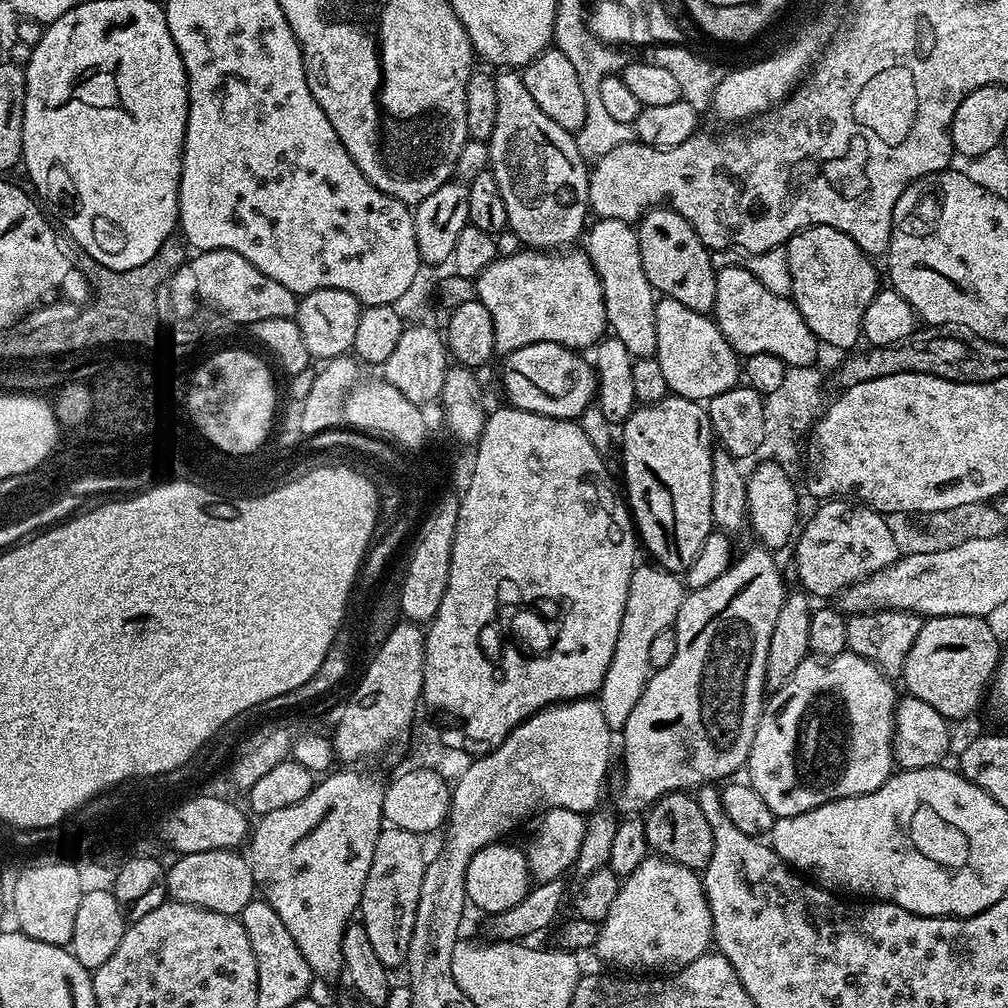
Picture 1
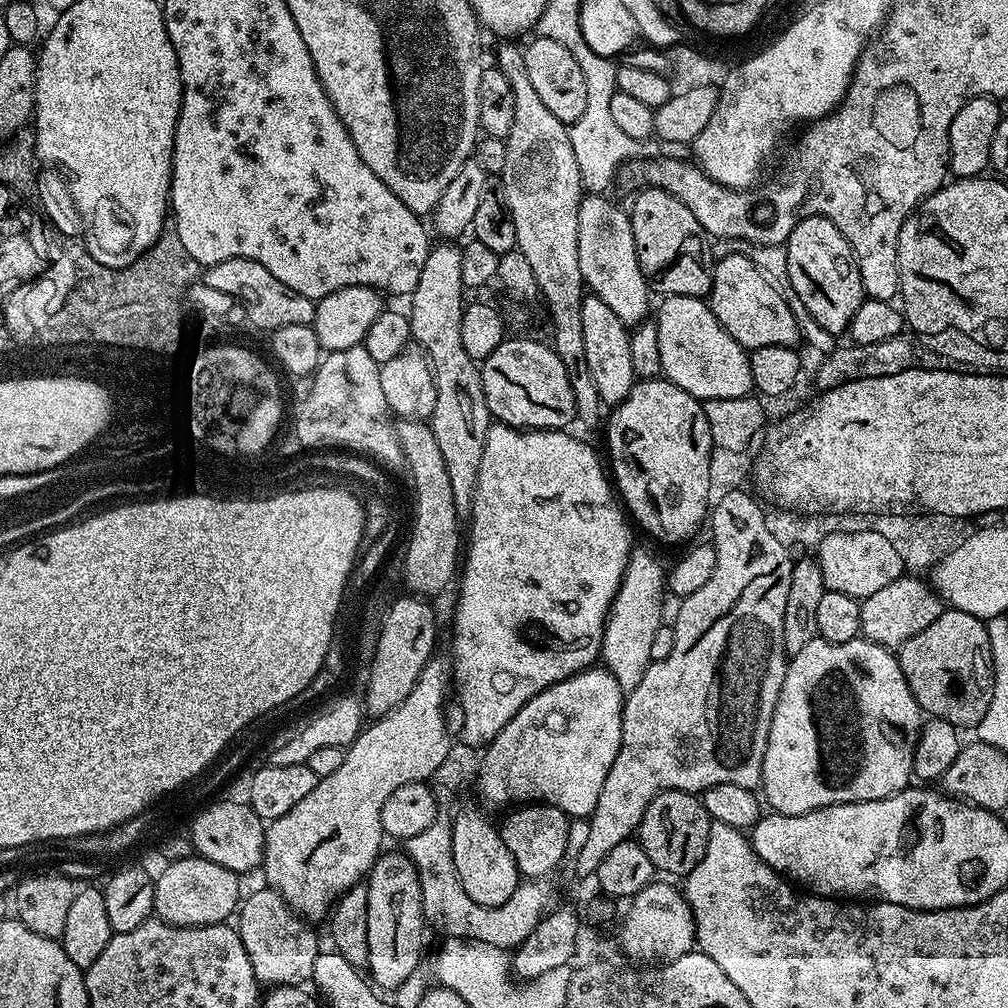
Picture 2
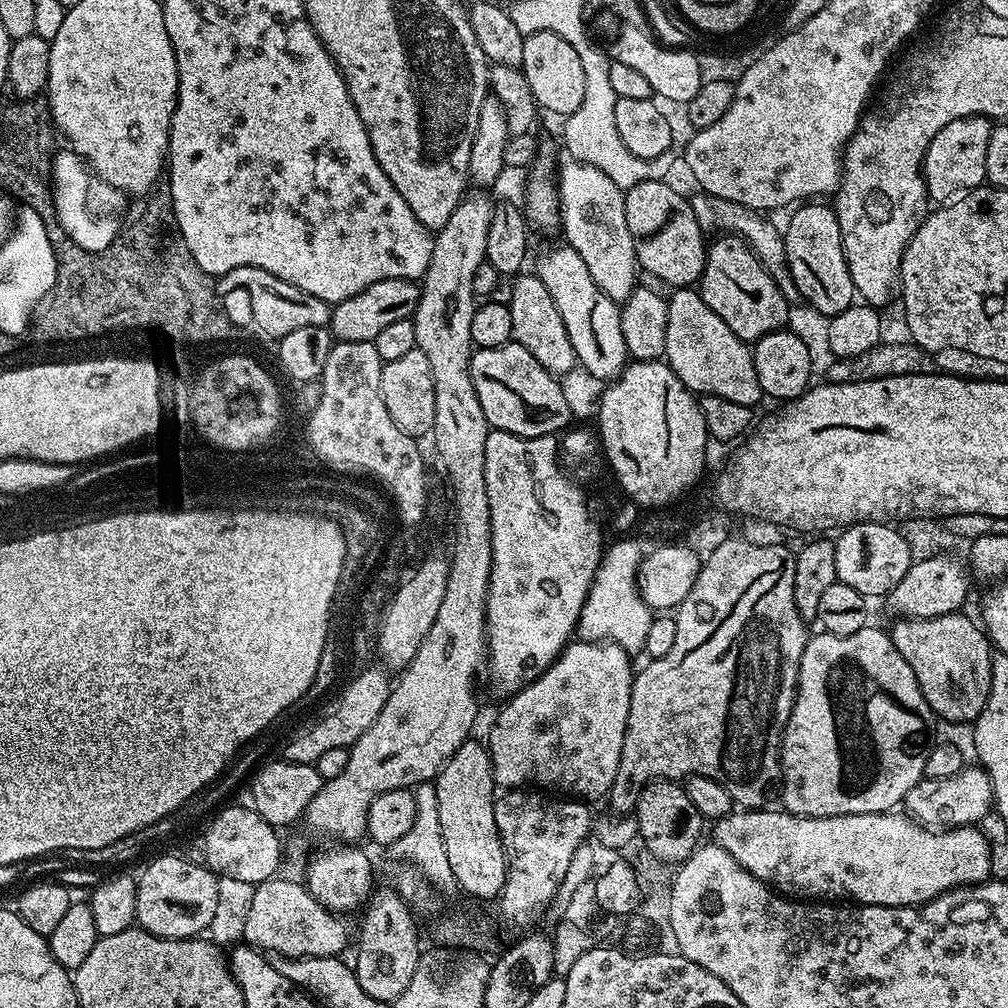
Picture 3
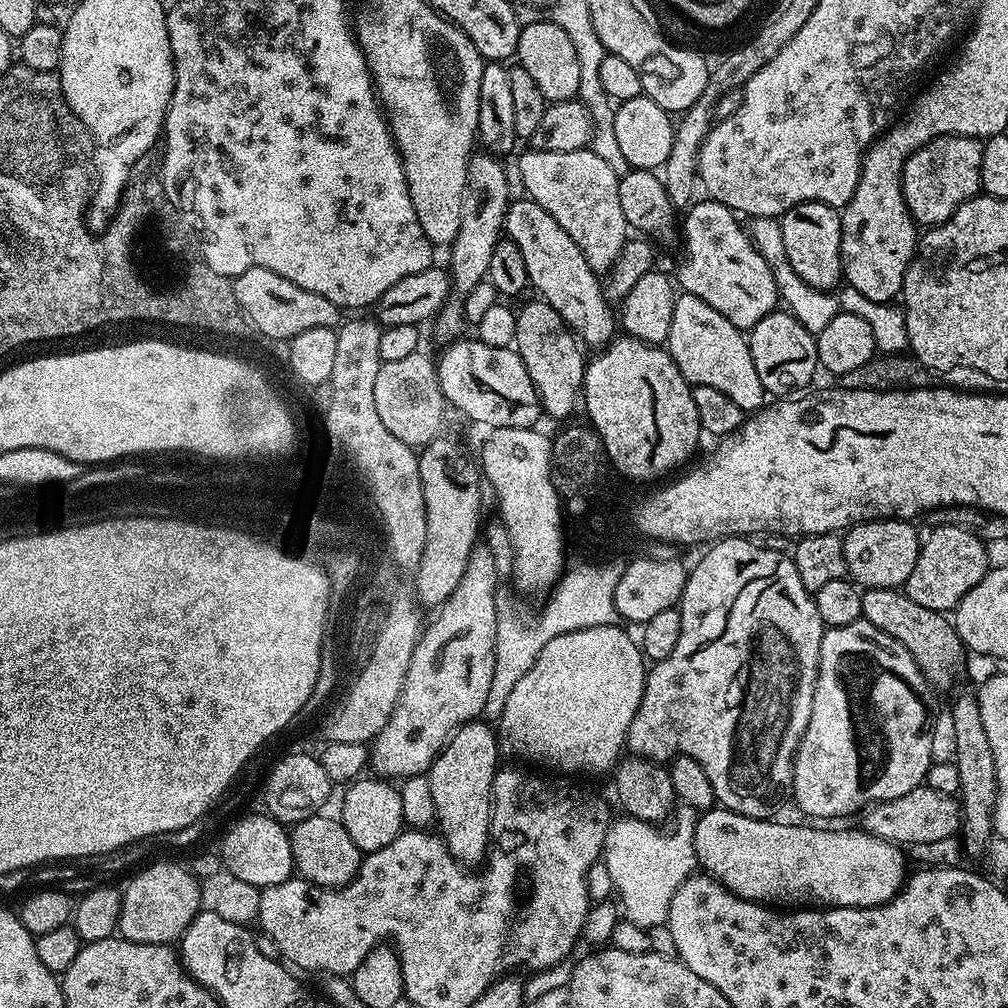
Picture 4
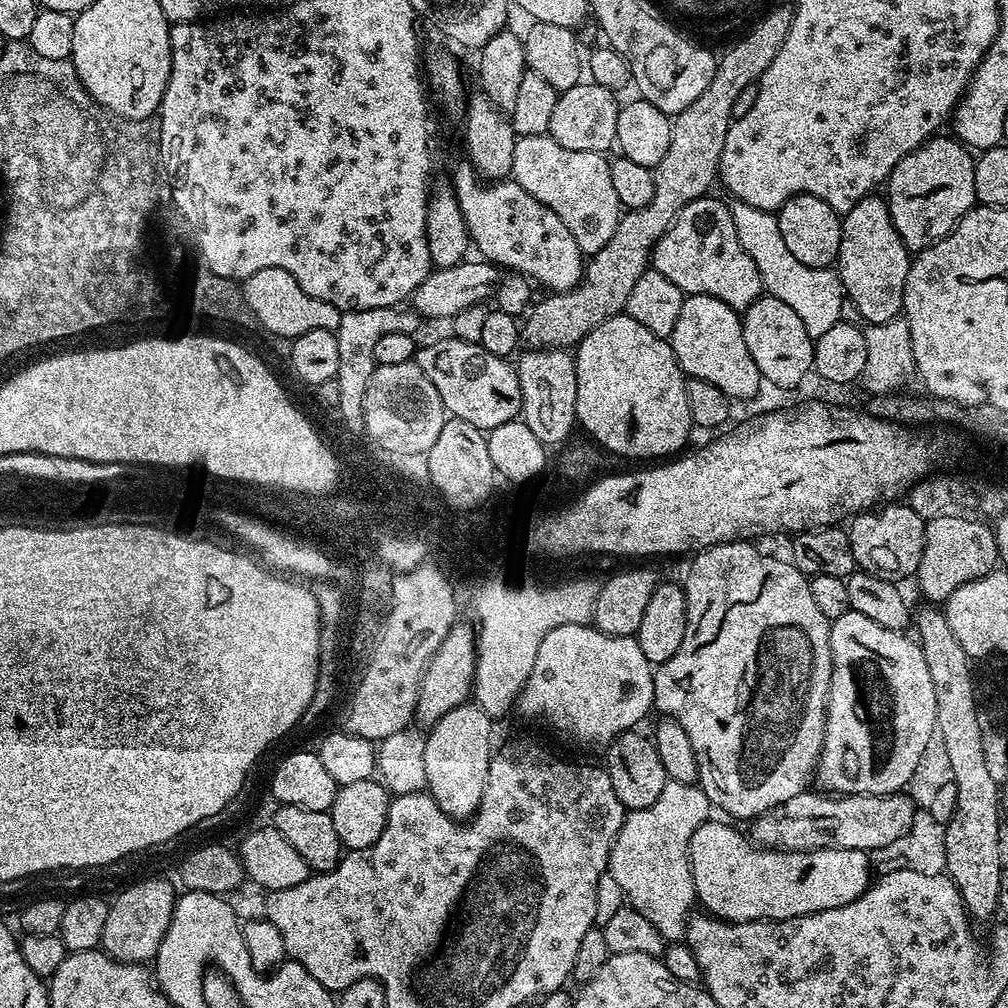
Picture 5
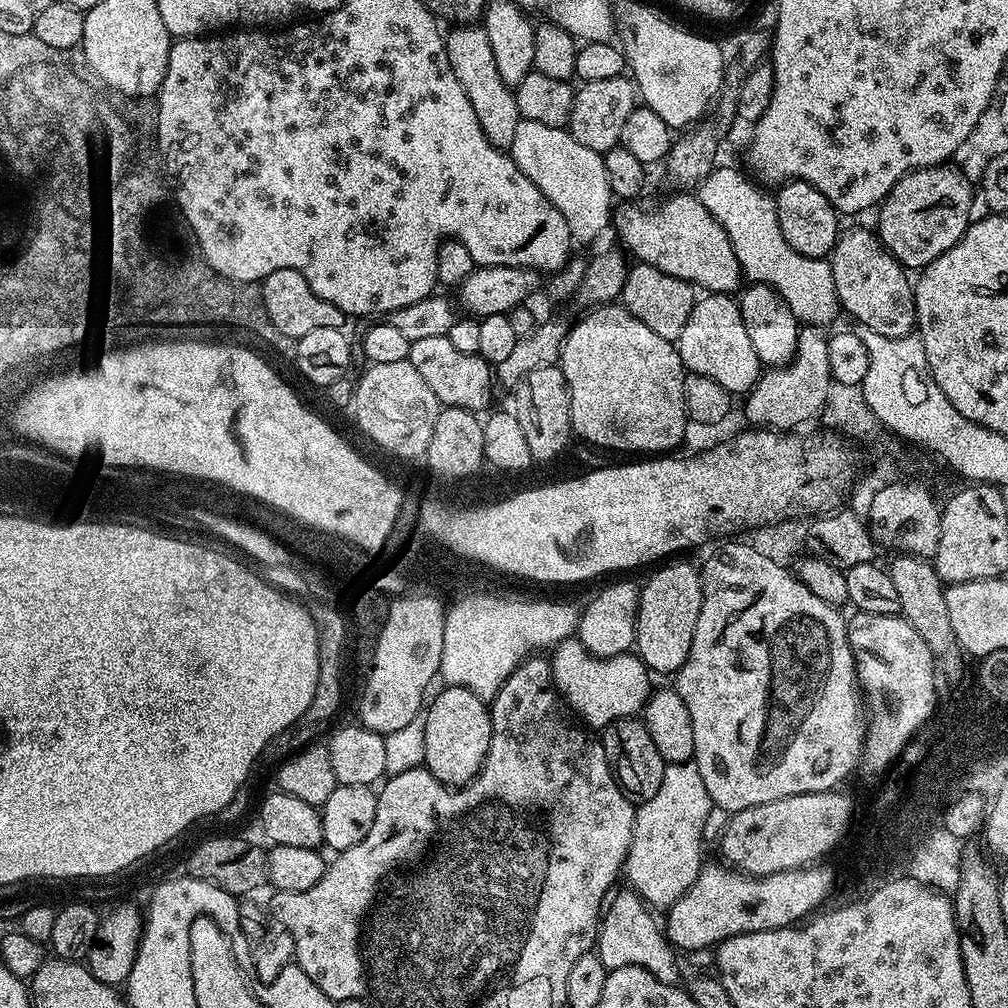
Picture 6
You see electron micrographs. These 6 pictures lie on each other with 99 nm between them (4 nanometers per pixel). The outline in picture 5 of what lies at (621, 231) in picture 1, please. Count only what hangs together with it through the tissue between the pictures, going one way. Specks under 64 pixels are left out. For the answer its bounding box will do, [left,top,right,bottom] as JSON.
[511,134,622,257]

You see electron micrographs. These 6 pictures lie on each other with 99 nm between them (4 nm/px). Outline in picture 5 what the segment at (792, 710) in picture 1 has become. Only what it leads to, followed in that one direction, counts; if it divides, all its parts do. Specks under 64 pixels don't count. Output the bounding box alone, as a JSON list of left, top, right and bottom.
[815,610,938,796]

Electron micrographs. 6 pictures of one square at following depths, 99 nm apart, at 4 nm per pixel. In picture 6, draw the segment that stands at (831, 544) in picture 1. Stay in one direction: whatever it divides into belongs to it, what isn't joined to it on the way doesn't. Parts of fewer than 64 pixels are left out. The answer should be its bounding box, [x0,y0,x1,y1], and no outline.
[867,482,942,558]

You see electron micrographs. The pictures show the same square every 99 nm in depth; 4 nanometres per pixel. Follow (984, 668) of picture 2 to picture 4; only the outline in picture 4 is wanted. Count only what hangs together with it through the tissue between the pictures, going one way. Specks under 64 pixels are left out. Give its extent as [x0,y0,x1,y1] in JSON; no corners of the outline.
[861,588,966,689]

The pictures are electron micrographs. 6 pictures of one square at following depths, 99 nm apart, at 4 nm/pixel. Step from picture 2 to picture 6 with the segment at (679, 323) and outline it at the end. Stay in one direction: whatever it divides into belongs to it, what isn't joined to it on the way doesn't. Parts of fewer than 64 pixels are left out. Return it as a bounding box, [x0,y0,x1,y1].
[675,295,762,393]

